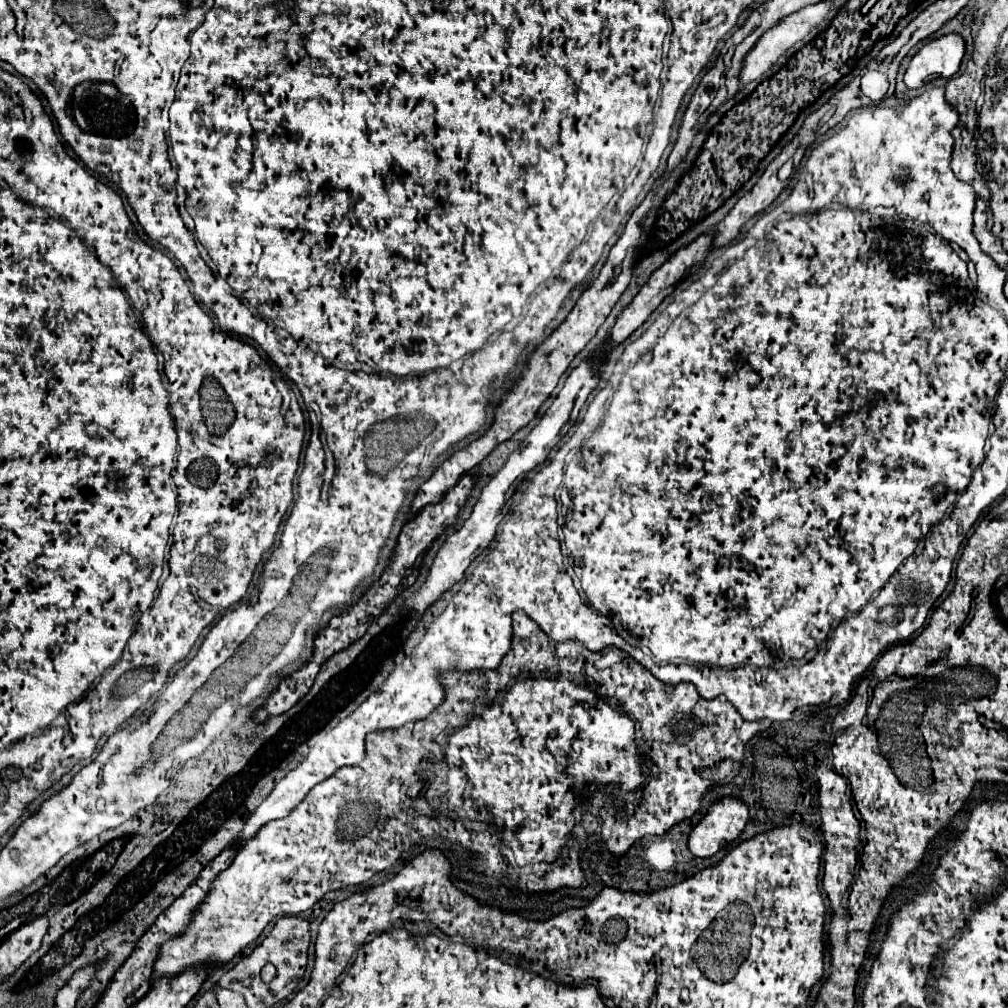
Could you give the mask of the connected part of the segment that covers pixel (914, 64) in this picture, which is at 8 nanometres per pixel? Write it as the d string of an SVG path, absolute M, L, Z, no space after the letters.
M950 33L932 39L912 57L904 73L904 83L908 89L918 89L926 85L926 81L934 75L948 79L960 69L962 57L964 41L960 35Z

